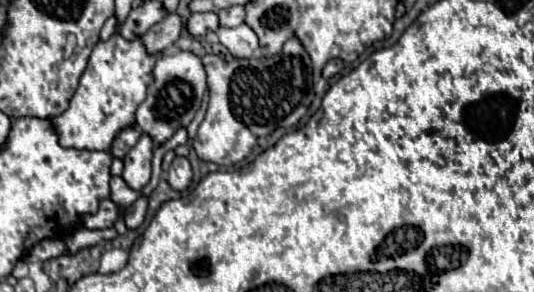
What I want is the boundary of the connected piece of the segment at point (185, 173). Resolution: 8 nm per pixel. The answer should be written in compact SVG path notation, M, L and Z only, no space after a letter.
M174 158L172 166L168 170L168 184L178 192L182 192L190 186L192 182L193 172L190 168L188 158Z

